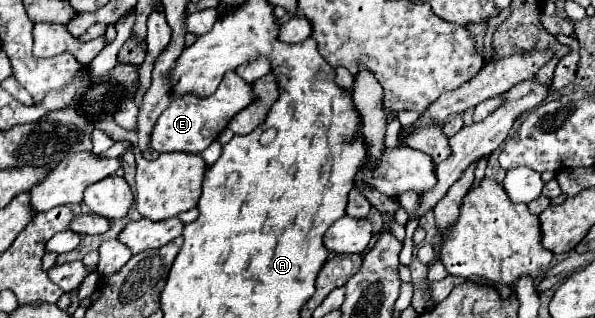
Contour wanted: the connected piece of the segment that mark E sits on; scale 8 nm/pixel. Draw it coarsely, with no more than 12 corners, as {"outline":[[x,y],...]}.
{"outline":[[227,72],[207,98],[183,94],[159,116],[151,148],[203,152],[253,90]]}

